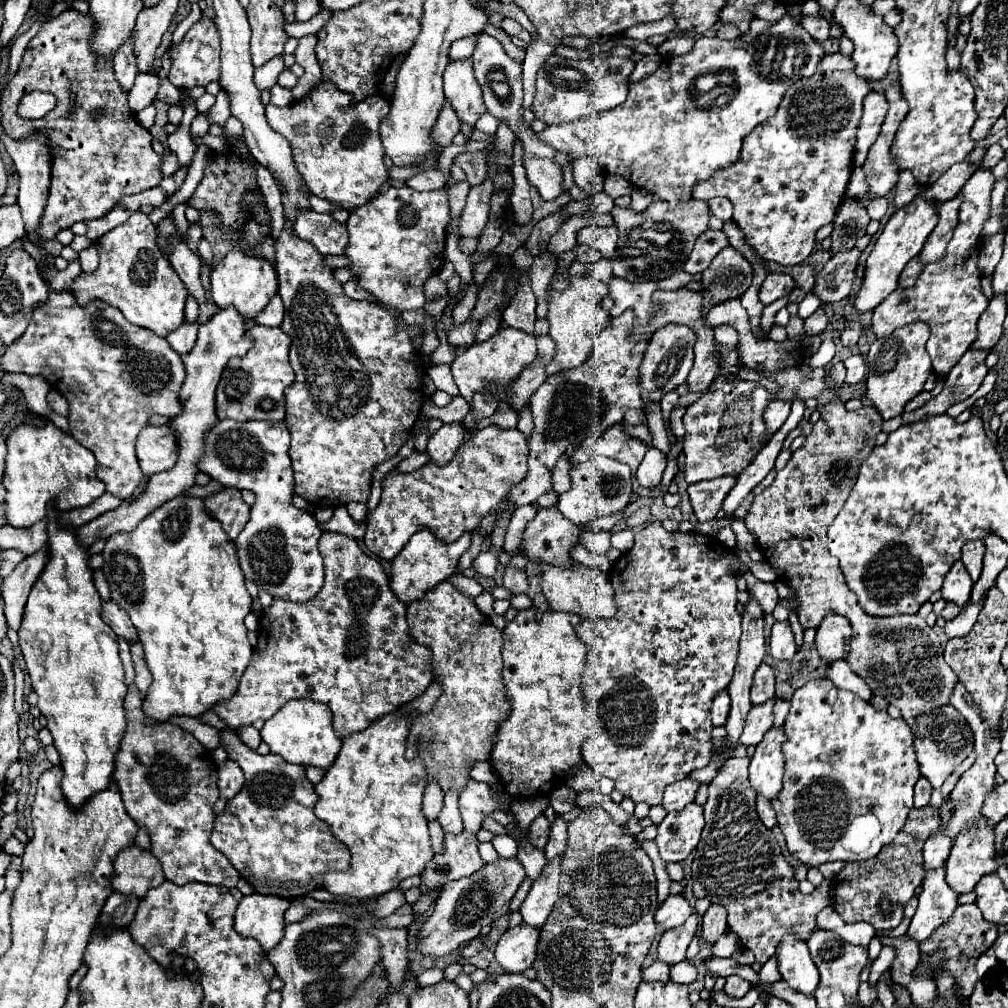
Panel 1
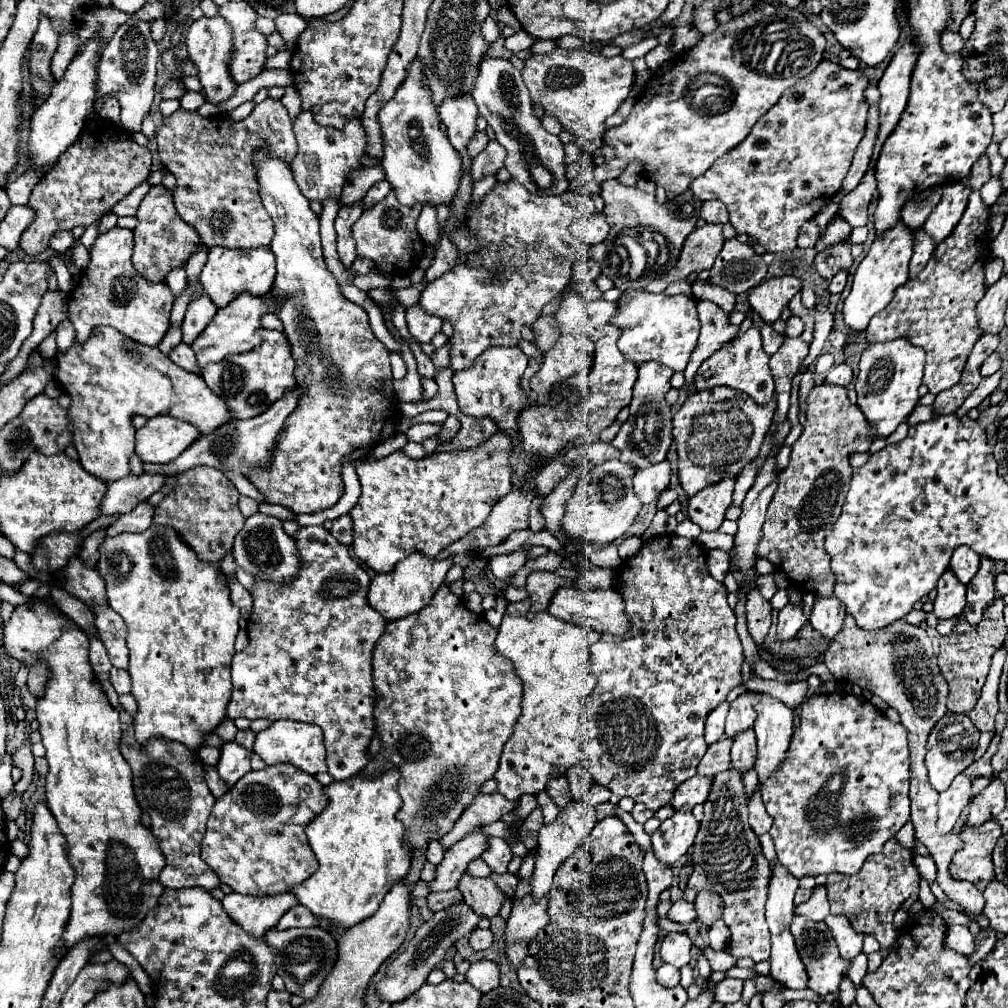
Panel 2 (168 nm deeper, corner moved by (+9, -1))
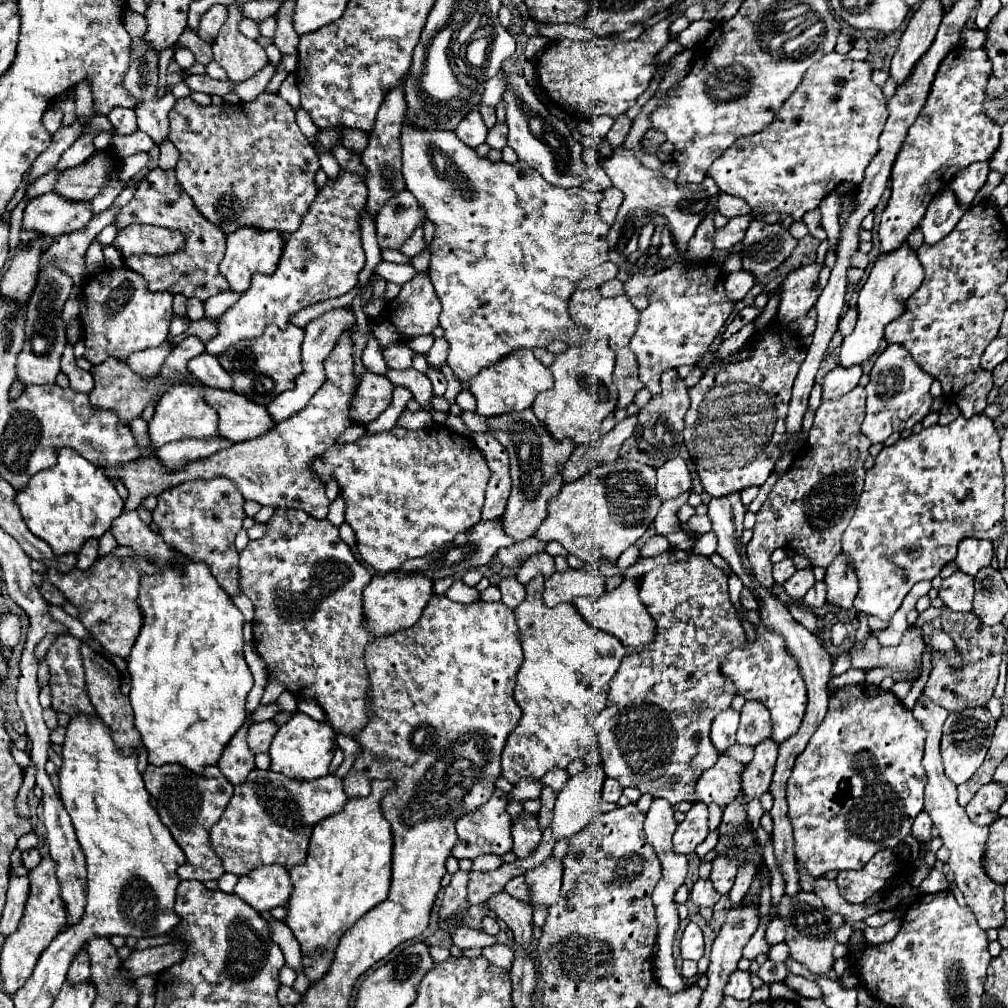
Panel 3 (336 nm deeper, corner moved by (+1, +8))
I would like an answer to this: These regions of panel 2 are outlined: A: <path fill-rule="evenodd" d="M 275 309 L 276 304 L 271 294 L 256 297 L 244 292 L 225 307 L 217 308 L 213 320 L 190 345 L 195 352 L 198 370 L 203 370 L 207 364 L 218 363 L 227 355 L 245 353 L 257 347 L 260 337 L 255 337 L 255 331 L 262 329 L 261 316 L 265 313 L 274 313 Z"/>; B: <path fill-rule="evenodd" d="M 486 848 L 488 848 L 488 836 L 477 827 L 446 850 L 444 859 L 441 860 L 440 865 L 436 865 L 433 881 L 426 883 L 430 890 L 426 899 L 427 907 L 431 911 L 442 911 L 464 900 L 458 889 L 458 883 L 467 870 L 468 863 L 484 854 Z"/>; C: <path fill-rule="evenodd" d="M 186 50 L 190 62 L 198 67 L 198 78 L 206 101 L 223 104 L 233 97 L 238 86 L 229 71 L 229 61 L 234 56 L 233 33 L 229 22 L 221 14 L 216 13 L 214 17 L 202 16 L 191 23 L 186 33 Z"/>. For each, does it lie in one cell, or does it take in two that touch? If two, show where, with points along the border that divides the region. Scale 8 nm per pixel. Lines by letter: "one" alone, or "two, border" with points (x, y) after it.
A: one
B: two, border (457, 888), (443, 891), (430, 893)
C: one

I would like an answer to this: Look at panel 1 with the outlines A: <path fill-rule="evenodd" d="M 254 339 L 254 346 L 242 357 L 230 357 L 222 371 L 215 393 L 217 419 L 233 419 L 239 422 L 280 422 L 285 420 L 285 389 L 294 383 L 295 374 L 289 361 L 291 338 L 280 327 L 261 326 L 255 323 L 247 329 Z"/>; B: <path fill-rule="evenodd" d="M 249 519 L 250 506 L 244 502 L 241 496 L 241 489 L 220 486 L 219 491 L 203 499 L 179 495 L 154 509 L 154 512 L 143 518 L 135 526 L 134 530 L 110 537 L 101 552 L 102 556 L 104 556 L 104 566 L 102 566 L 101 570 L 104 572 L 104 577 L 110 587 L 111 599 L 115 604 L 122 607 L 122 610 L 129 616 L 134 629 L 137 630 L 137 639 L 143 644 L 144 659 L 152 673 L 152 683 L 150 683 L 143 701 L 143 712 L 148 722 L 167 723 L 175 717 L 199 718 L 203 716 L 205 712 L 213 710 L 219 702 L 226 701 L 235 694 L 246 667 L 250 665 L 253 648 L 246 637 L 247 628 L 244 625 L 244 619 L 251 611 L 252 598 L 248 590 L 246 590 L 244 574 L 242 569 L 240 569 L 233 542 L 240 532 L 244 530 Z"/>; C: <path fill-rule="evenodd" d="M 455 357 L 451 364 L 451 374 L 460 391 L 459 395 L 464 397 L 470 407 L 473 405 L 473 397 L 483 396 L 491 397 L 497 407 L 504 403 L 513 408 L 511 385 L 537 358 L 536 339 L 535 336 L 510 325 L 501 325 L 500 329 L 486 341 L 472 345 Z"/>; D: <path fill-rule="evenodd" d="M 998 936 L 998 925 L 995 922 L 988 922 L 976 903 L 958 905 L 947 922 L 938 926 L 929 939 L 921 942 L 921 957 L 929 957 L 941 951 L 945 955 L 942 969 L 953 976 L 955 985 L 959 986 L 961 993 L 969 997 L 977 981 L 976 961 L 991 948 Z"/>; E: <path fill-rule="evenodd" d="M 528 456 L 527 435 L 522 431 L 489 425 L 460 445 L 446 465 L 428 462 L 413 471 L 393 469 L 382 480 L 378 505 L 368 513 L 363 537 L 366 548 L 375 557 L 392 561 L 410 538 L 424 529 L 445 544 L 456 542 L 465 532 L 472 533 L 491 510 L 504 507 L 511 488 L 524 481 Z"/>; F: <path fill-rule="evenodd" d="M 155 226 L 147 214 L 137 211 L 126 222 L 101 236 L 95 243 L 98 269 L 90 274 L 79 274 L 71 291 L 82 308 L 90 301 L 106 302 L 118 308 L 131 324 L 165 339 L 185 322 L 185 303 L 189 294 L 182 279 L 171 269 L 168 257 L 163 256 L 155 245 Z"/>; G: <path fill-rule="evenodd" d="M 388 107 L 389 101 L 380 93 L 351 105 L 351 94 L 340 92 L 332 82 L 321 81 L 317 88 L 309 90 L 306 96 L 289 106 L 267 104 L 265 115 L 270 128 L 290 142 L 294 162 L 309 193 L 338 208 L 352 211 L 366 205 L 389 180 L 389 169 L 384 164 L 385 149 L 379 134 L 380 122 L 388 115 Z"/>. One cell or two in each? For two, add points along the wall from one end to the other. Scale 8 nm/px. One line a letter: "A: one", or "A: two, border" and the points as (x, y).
A: one
B: two, border (203, 499), (202, 508), (221, 526), (226, 538), (232, 541)
C: one
D: one
E: one
F: one
G: one

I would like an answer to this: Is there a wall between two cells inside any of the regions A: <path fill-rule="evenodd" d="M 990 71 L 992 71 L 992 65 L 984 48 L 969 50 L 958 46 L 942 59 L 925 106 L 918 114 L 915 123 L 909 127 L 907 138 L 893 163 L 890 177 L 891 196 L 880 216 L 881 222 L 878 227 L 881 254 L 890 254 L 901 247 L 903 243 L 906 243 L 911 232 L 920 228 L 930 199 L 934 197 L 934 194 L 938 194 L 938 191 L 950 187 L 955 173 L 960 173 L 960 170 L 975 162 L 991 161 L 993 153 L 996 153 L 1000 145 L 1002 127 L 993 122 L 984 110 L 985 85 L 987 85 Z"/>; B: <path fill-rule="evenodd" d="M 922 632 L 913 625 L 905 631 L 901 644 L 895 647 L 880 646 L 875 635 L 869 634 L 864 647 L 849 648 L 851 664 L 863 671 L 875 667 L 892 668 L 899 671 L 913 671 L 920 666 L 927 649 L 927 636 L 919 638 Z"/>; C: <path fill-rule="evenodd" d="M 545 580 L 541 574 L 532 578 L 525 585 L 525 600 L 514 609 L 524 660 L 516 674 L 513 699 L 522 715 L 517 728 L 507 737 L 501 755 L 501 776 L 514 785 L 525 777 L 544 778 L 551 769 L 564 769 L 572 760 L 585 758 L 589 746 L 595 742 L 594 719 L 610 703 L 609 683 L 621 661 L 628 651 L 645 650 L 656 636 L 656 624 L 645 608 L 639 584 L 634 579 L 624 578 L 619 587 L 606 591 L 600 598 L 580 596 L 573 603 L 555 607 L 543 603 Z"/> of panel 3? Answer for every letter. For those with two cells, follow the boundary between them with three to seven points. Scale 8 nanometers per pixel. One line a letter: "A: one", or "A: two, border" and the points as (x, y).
A: one
B: one
C: two, border (572, 604), (586, 621), (603, 631), (611, 633), (627, 651)

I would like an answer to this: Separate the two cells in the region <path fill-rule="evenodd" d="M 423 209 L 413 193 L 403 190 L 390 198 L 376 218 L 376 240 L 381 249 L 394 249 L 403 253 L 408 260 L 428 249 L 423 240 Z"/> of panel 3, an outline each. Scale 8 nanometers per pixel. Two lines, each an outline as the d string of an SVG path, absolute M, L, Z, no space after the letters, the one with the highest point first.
M406 189L394 195L373 219L379 247L399 250L421 224L423 217L423 209L413 193Z
M426 217L421 218L421 224L415 228L412 236L399 248L399 252L403 253L408 260L411 260L413 256L417 256L421 251L428 249L428 245L423 240L425 220Z

